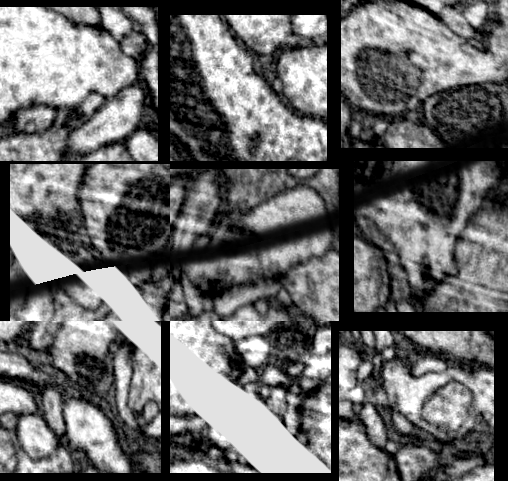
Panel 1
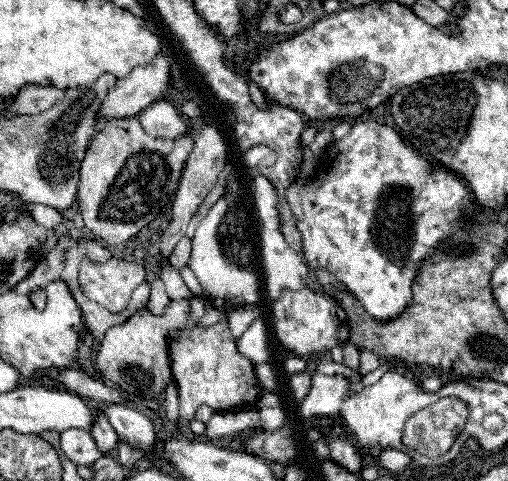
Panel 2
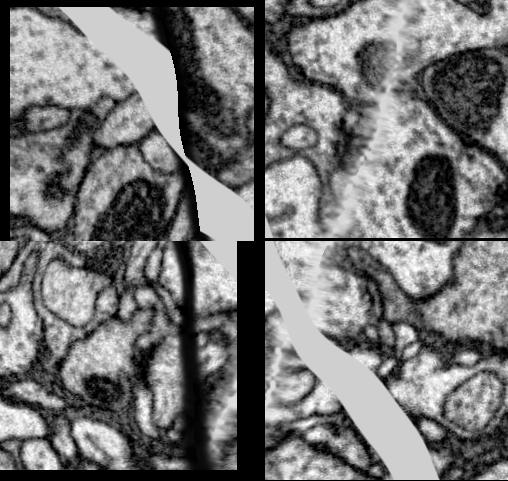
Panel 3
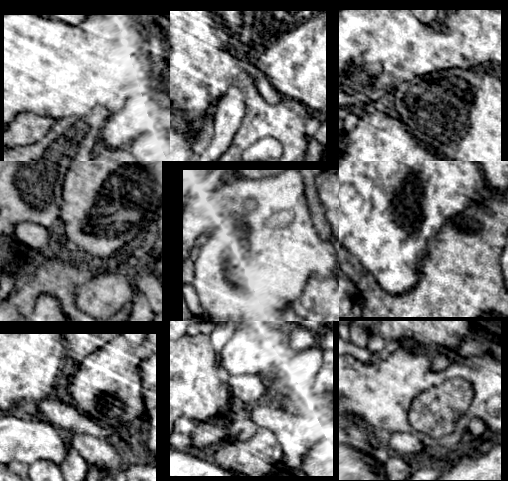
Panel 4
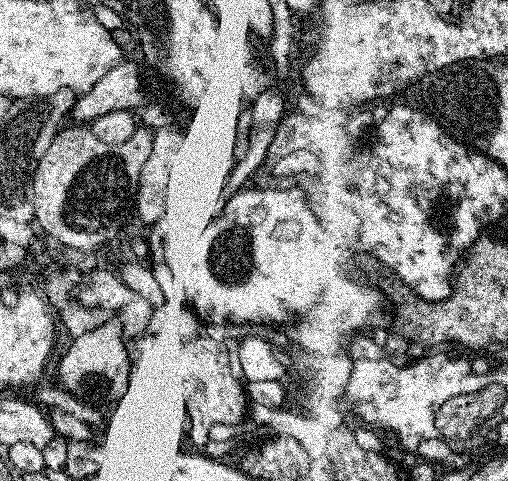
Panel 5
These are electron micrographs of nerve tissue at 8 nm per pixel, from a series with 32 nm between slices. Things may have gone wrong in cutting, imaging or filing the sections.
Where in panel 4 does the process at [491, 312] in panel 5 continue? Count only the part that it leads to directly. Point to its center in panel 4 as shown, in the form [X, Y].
[461, 298]

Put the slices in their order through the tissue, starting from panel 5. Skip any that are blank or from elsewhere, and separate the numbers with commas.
5, 4, 2, 3, 1

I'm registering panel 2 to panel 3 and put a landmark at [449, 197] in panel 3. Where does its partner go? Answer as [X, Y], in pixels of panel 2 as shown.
[411, 223]

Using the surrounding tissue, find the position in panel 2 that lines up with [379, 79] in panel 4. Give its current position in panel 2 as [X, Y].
[379, 84]

